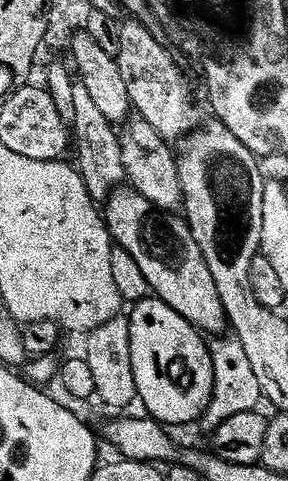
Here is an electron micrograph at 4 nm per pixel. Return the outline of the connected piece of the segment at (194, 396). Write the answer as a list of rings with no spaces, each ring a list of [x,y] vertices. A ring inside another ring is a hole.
[[[147,296],[139,301],[133,301],[130,308],[132,311],[127,311],[126,317],[129,326],[129,348],[130,348],[130,365],[133,368],[134,384],[136,385],[136,398],[138,402],[145,406],[147,413],[155,418],[161,424],[167,424],[169,427],[180,426],[183,422],[192,422],[196,417],[203,415],[208,406],[209,400],[213,397],[212,386],[218,381],[216,370],[212,367],[212,354],[208,351],[208,346],[203,342],[201,331],[192,326],[178,312],[174,312],[174,308],[170,308],[170,304],[166,304],[160,298],[155,296]]]

